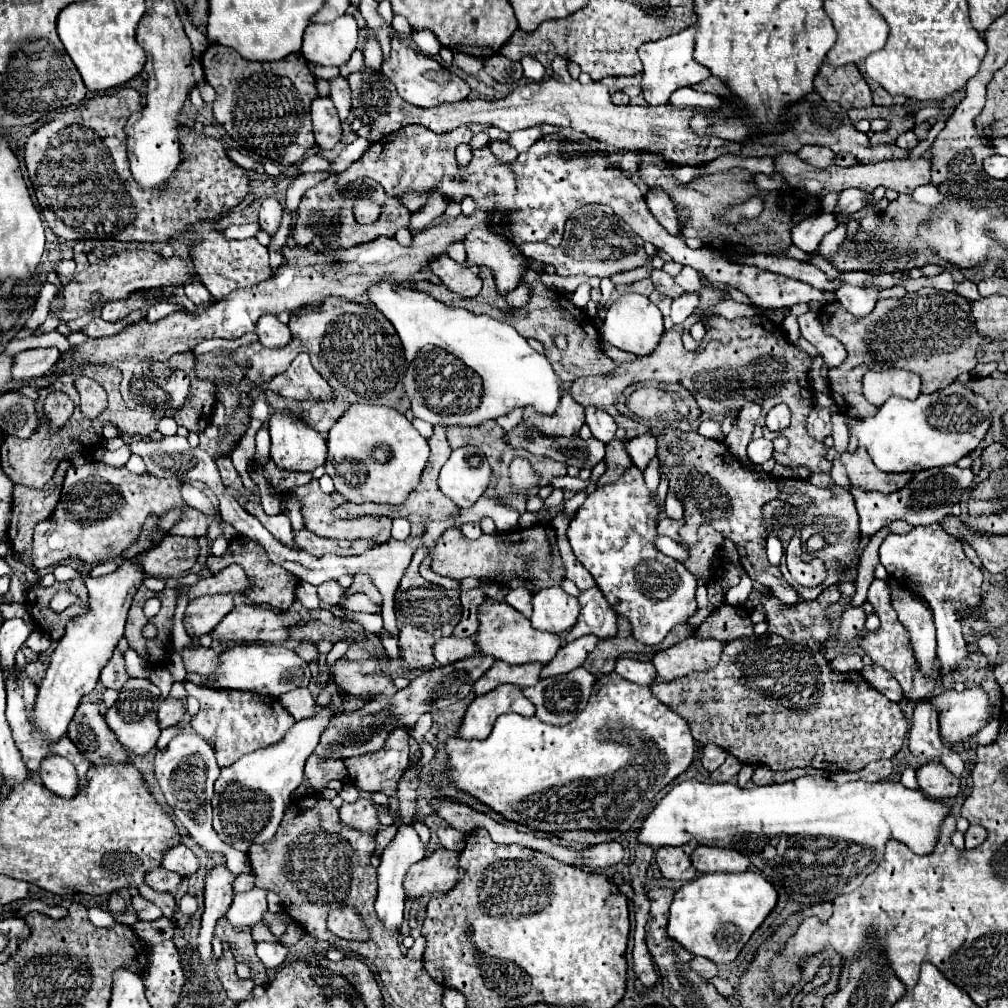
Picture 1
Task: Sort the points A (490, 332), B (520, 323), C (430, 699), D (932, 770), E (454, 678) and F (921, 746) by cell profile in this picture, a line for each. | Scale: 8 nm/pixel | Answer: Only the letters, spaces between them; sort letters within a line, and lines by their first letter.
A
B
C E
D
F

